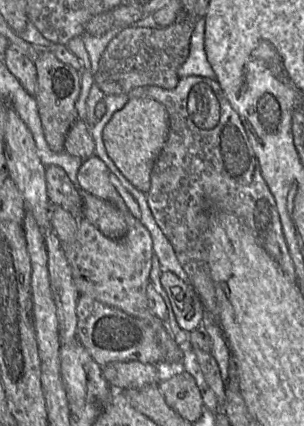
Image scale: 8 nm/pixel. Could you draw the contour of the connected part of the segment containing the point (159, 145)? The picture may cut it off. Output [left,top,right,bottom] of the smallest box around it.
[102,98,169,191]

